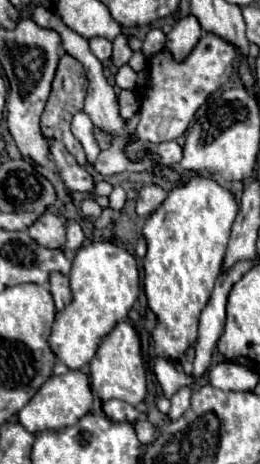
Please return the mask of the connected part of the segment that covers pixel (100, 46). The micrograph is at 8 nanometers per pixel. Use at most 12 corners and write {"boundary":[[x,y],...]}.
{"boundary":[[89,39],[89,47],[101,63],[111,59],[111,41]]}

